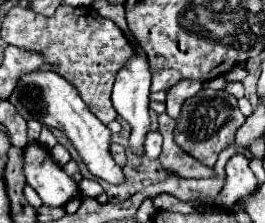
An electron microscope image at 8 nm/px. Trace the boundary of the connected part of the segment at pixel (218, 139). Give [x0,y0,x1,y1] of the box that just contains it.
[174,89,246,167]

